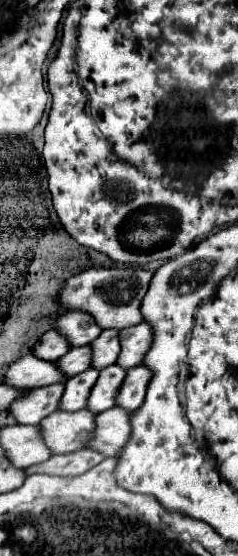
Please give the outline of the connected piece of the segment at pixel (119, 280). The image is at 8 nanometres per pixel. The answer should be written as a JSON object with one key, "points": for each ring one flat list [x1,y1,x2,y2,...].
{"points":[[88,269,66,281,66,287,60,291,60,301,68,309,90,313,104,329,124,329,144,321,140,303,150,287,150,281,152,273,146,269]]}

